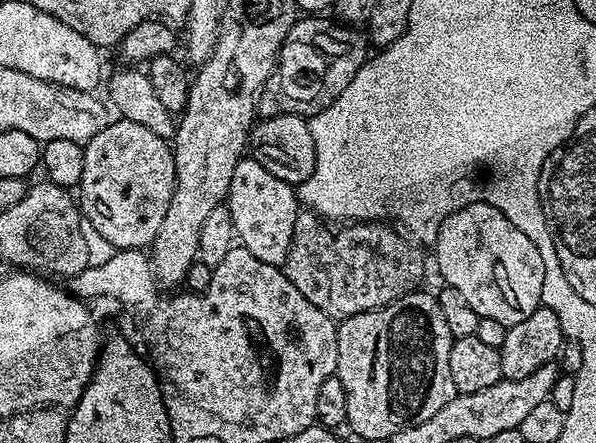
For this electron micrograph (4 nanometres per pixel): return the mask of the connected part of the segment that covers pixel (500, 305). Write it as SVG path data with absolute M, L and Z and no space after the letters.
M474 202L471 206L465 206L462 210L454 210L444 220L440 228L438 238L432 243L434 250L434 262L438 265L438 274L445 285L456 288L472 312L476 312L479 318L496 320L508 328L520 324L520 320L528 320L532 312L536 312L542 305L542 289L544 288L544 260L532 240L504 216L492 204L487 202Z

